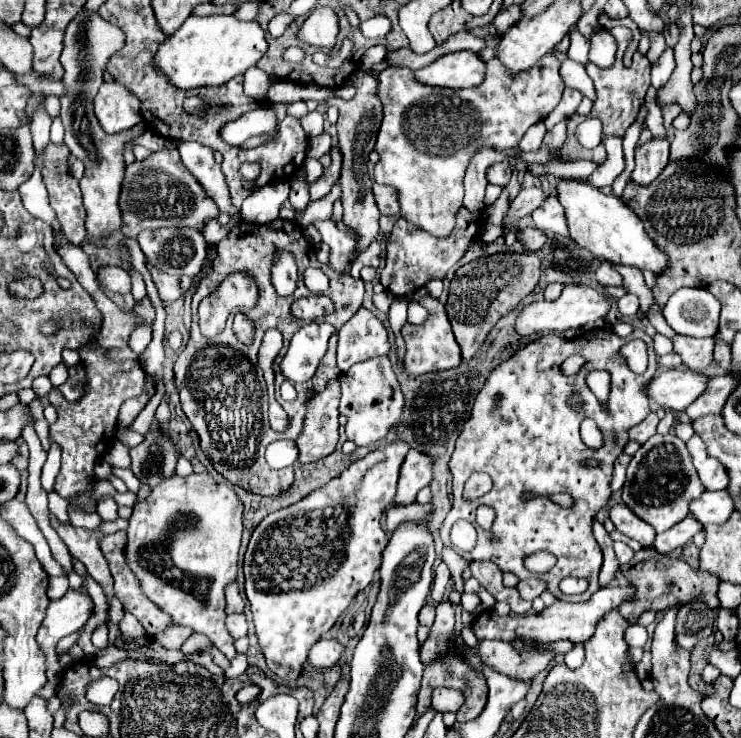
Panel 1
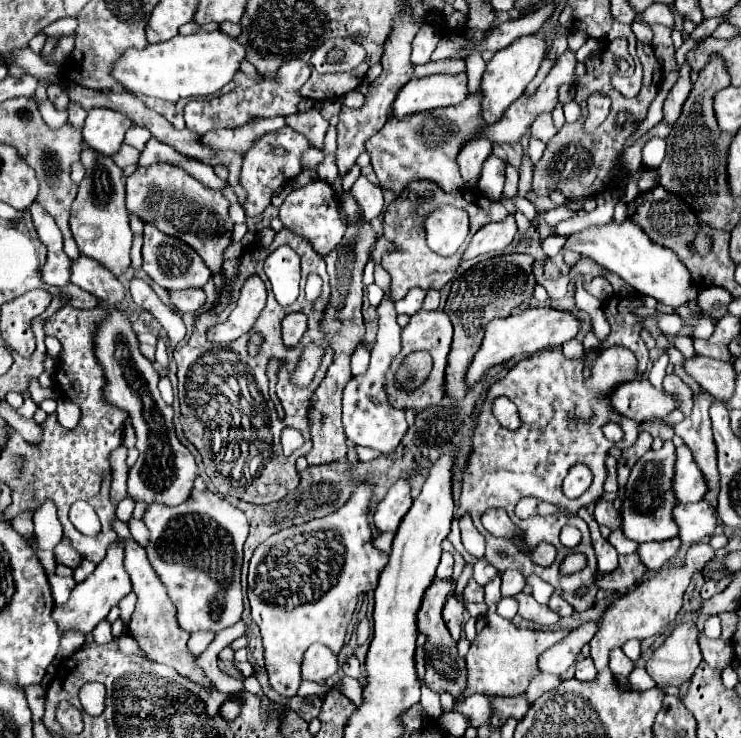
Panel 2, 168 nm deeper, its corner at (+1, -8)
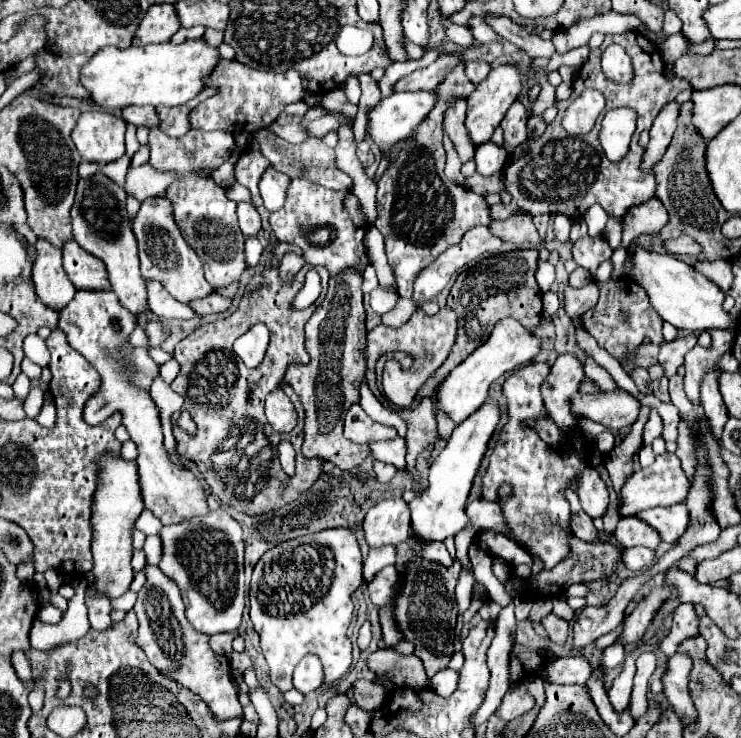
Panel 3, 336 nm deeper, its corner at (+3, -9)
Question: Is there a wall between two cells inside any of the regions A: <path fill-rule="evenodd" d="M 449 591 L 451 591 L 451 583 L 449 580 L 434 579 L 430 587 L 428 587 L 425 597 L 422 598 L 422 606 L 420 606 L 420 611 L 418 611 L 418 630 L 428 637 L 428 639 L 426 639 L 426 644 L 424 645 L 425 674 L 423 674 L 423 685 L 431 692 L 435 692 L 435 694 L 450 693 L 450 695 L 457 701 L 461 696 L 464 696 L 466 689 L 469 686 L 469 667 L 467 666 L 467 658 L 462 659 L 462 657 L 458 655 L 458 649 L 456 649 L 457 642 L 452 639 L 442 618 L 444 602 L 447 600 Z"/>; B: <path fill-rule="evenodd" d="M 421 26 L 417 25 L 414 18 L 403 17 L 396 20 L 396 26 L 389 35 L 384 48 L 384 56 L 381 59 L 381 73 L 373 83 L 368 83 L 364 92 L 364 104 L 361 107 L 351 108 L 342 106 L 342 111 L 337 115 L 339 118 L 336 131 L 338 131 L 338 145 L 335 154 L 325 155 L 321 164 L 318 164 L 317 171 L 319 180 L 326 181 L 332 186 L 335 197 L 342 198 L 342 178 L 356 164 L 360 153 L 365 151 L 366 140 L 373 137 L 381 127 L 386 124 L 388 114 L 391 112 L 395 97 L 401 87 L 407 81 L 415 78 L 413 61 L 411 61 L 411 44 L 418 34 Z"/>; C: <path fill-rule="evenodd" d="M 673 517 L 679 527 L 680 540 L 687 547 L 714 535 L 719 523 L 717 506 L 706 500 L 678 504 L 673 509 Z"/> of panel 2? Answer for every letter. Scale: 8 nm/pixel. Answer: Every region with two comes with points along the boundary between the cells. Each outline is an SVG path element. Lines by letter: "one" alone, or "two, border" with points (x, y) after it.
A: one
B: two, border (335, 154), (334, 162), (337, 167), (337, 173), (335, 179), (329, 184)
C: one

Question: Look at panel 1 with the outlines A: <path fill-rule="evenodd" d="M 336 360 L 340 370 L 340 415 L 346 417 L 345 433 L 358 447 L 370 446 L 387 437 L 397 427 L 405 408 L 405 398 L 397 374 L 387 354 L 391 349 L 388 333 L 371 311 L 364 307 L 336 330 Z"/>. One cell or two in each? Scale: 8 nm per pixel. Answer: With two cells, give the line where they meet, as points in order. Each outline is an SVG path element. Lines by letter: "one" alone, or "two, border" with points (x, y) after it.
A: two, border (386, 356), (375, 356), (358, 361), (345, 372), (340, 372)

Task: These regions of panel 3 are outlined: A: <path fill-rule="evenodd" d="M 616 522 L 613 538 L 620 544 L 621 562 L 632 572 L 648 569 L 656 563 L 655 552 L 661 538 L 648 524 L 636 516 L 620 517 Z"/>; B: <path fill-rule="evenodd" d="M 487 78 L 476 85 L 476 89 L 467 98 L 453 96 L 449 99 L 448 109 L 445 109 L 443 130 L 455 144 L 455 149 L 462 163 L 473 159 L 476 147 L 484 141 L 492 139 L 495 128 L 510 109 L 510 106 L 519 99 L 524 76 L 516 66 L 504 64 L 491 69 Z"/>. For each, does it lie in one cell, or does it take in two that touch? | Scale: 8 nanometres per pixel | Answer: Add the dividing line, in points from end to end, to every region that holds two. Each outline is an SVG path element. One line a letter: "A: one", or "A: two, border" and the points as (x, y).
A: two, border (621, 550), (634, 546), (650, 547), (654, 550)
B: two, border (467, 98), (463, 123), (468, 140), (475, 145)

